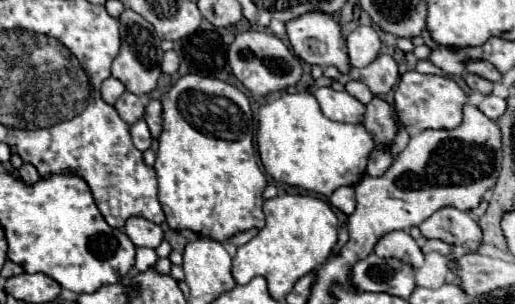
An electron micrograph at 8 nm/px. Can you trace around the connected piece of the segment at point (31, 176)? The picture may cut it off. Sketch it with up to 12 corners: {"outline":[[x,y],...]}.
{"outline":[[29,163],[21,165],[23,183],[35,185],[41,181],[37,169]]}

